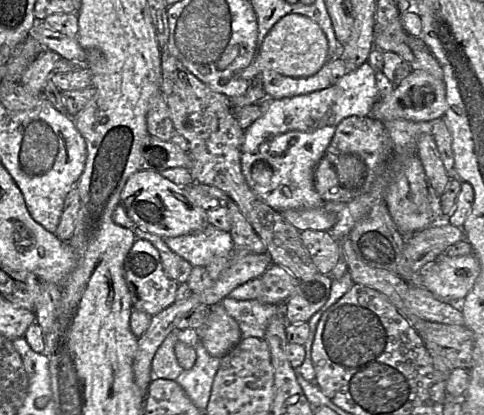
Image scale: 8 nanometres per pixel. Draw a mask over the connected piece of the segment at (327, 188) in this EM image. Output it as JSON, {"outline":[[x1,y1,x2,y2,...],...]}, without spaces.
{"outline":[[350,116,343,119,323,157,314,171,314,185,324,203,349,202,377,185,386,182,386,189,393,178,391,160,394,148,388,131,381,121,371,117]]}

